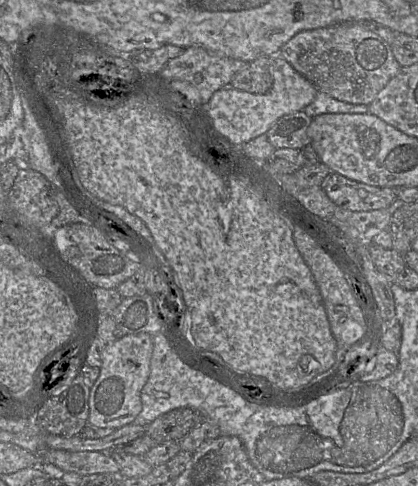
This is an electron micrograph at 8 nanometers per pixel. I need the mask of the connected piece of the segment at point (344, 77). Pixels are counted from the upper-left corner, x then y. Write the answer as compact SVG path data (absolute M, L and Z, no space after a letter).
M360 22L301 31L276 56L285 59L319 92L351 104L369 105L401 68L391 45Z

